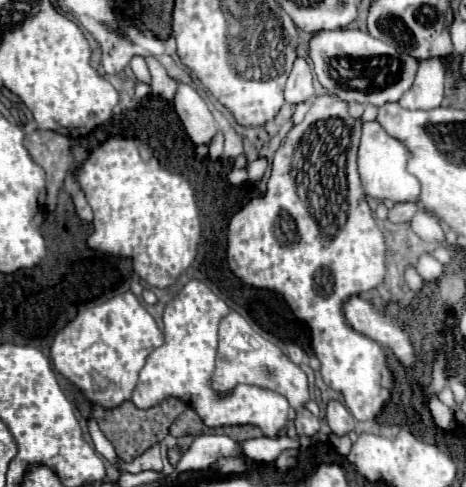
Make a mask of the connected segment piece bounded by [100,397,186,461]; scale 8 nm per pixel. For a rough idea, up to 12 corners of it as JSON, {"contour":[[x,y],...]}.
{"contour":[[124,401],[104,409],[100,429],[122,461],[168,435],[186,403],[150,409]]}

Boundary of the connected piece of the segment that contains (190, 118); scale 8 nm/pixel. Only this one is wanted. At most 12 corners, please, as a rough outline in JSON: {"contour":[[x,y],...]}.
{"contour":[[178,83],[174,111],[194,145],[216,133],[206,101]]}

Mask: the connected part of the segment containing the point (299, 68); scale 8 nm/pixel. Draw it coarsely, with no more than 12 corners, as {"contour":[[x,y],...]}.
{"contour":[[296,57],[284,97],[288,103],[314,99],[312,69]]}

